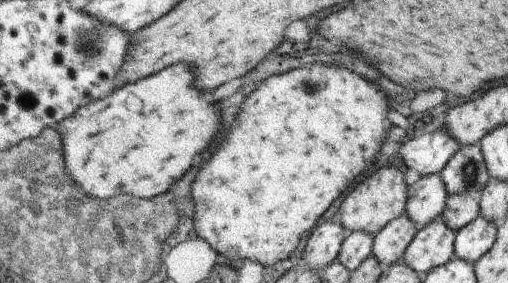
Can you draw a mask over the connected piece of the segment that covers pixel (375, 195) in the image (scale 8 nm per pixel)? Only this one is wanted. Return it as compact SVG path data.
M383 167L368 178L364 178L363 182L360 182L358 187L343 201L340 210L342 223L350 232L363 230L378 235L392 221L407 213L409 199L408 179L403 169Z

